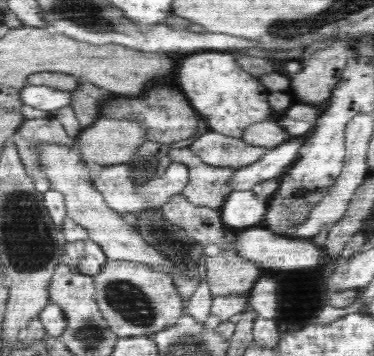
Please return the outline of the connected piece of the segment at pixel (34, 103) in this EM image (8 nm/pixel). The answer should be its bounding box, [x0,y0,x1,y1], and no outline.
[19,85,71,111]

